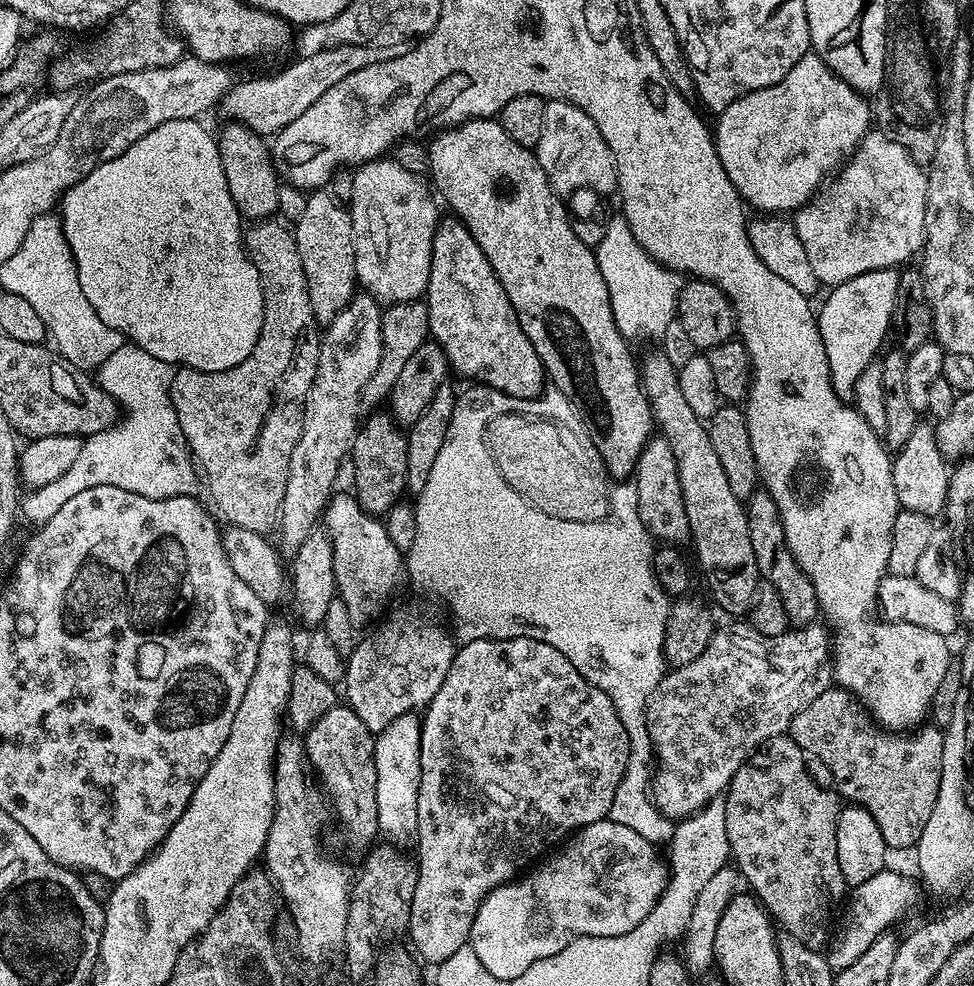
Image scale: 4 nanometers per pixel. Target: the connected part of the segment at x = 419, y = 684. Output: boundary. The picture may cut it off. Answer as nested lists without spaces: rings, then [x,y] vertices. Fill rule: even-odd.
[[[435,603],[432,604],[408,604],[405,608],[398,609],[397,612],[389,611],[387,615],[385,615],[383,619],[381,619],[379,623],[371,629],[373,632],[370,633],[365,640],[364,637],[357,639],[355,648],[353,648],[351,652],[347,653],[346,663],[344,666],[344,679],[342,681],[344,692],[348,695],[348,697],[346,697],[346,703],[349,708],[354,710],[354,714],[358,714],[358,718],[362,718],[362,722],[366,722],[366,726],[373,734],[379,734],[383,728],[390,726],[390,722],[394,722],[394,718],[402,718],[402,714],[406,714],[407,712],[416,712],[417,710],[423,709],[432,701],[434,694],[438,694],[438,686],[442,686],[442,682],[446,682],[446,670],[450,670],[450,662],[454,662],[458,644],[454,639],[453,633],[450,631],[449,625],[446,623],[445,613],[441,611]]]

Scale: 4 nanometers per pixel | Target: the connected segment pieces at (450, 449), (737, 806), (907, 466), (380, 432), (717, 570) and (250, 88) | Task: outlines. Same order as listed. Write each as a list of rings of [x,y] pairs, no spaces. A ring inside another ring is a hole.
[[[468,386],[465,392],[457,395],[457,415],[450,422],[446,442],[442,442],[442,450],[438,450],[438,459],[430,470],[426,486],[414,500],[418,530],[406,553],[406,576],[414,587],[437,596],[432,598],[450,613],[450,624],[457,641],[505,640],[525,636],[546,642],[554,646],[558,654],[566,654],[566,658],[570,658],[570,666],[574,666],[586,682],[598,686],[598,690],[614,702],[614,710],[618,710],[618,718],[622,718],[622,726],[626,726],[630,758],[622,782],[618,790],[614,790],[614,802],[610,802],[607,819],[630,826],[630,830],[640,834],[646,842],[664,846],[669,843],[674,824],[656,809],[652,801],[654,753],[644,714],[646,704],[643,699],[632,700],[632,692],[647,694],[654,691],[666,674],[664,635],[670,597],[658,582],[652,565],[654,537],[636,513],[638,498],[635,487],[628,482],[617,483],[620,485],[610,492],[610,514],[602,520],[562,521],[552,518],[507,484],[495,465],[486,435],[489,421],[499,415],[520,413],[548,421],[551,416],[556,416],[556,412],[564,416],[564,408],[568,408],[566,394],[551,386],[545,387],[534,400],[519,400],[496,388],[483,386]],[[611,660],[613,670],[620,672],[616,680],[604,672]]]
[[[787,734],[775,736],[761,744],[728,783],[723,797],[726,835],[729,838],[731,859],[739,875],[745,881],[748,879],[749,886],[753,888],[749,889],[764,905],[769,917],[783,931],[794,934],[798,942],[820,950],[829,943],[828,927],[832,924],[836,903],[840,899],[843,901],[846,896],[846,885],[842,869],[838,866],[836,849],[836,827],[842,804],[835,791],[827,792],[808,773],[804,760],[806,761],[806,753]]]
[[[917,422],[906,446],[895,449],[892,456],[892,481],[901,509],[929,518],[939,517],[948,497],[949,475],[950,464],[938,450],[933,425]]]
[[[376,410],[372,417],[357,427],[350,453],[352,484],[356,501],[372,516],[383,517],[395,504],[401,503],[406,492],[406,442],[405,429],[396,423],[388,410]]]
[[[653,350],[639,365],[640,379],[644,392],[648,395],[648,407],[652,410],[652,419],[659,435],[670,442],[670,450],[674,450],[674,462],[678,462],[678,482],[682,486],[682,502],[686,502],[686,518],[690,522],[690,544],[696,547],[696,560],[700,563],[700,572],[712,591],[711,603],[717,609],[729,612],[729,617],[740,618],[752,606],[754,590],[762,582],[758,562],[754,558],[754,546],[750,546],[750,526],[745,501],[739,500],[730,490],[730,481],[726,479],[726,470],[722,470],[722,462],[718,462],[718,453],[710,443],[710,434],[705,421],[690,410],[686,398],[682,398],[682,386],[678,386],[680,373],[670,362],[666,362],[664,353]]]
[[[347,44],[334,46],[330,50],[318,50],[318,54],[300,56],[293,64],[285,66],[281,72],[273,76],[260,76],[257,80],[244,80],[233,83],[232,89],[224,95],[222,109],[232,122],[245,124],[250,130],[265,138],[275,137],[298,114],[303,114],[330,86],[335,86],[354,70],[362,70],[362,66],[370,66],[382,58],[381,45],[374,44]]]

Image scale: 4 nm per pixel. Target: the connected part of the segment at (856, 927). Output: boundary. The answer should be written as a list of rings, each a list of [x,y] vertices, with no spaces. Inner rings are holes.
[[[885,870],[851,889],[850,899],[847,901],[848,909],[845,910],[844,921],[840,924],[840,941],[836,945],[833,943],[826,952],[828,964],[833,970],[854,966],[854,962],[858,962],[858,957],[870,947],[874,938],[897,927],[895,924],[920,900],[921,885],[913,880],[900,872]]]

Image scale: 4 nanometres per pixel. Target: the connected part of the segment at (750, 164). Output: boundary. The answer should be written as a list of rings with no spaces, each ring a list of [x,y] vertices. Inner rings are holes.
[[[810,50],[794,62],[794,70],[790,70],[782,82],[754,90],[730,102],[730,106],[715,117],[714,139],[722,170],[726,170],[730,182],[734,182],[745,205],[749,209],[757,208],[760,214],[792,214],[807,204],[870,131],[874,112],[869,101],[867,104],[864,100],[867,99],[838,78],[838,74],[834,74],[834,70],[830,70],[830,66]]]

